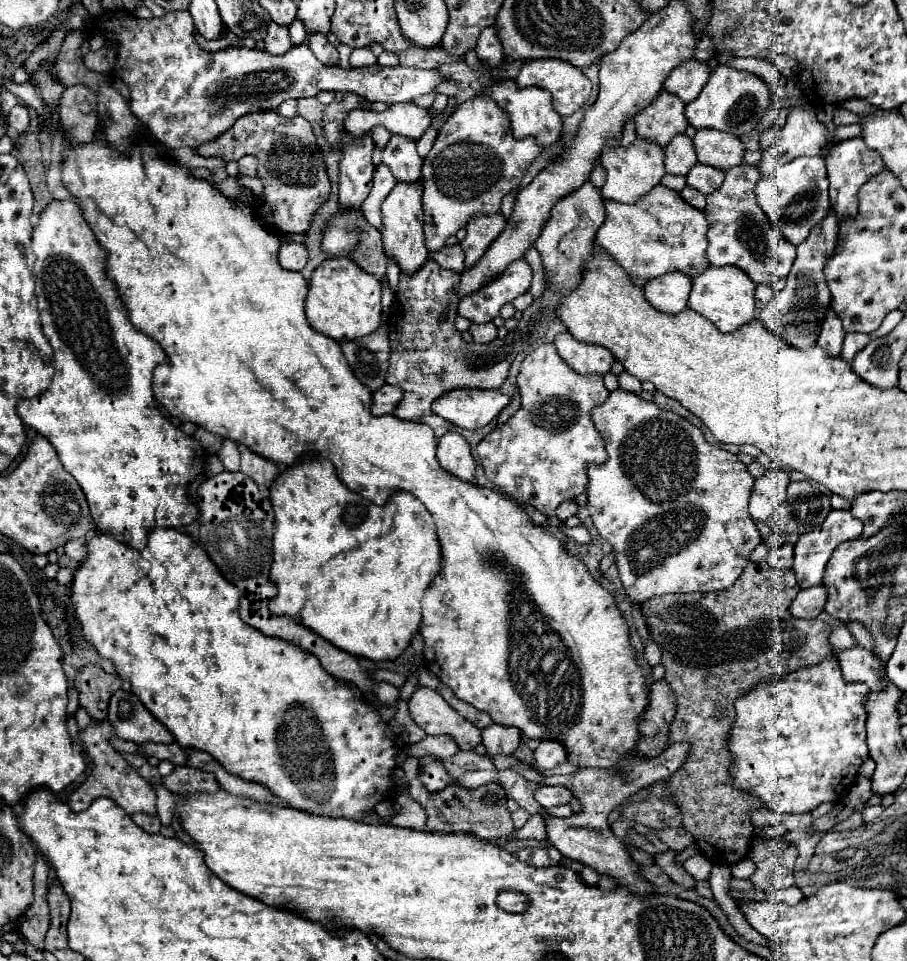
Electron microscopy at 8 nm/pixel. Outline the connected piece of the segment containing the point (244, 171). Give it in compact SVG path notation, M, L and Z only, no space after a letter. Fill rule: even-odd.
M246 155L238 161L240 165L240 175L246 175L246 177L258 177L258 159L254 155Z

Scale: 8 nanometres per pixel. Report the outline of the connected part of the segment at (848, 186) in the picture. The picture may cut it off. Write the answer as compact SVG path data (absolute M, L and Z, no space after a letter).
M844 139L838 141L828 157L826 157L826 169L828 169L828 181L830 181L830 203L836 211L836 215L846 217L846 215L854 215L856 207L858 207L858 199L856 199L856 191L864 185L864 181L868 181L870 175L876 175L876 171L882 169L882 159L880 155L876 155L876 151L864 147L862 139Z

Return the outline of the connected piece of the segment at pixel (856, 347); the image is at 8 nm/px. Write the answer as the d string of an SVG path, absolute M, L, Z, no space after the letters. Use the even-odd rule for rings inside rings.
M846 333L846 339L844 339L844 345L842 345L842 353L840 357L844 361L852 361L856 357L858 351L862 351L866 345L870 343L870 337L868 335L860 335L860 333Z

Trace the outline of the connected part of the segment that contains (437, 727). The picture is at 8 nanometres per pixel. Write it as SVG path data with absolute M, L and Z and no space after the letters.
M416 685L408 699L408 711L414 723L428 735L450 735L464 751L474 749L482 741L480 729L452 711L446 699L442 699L442 695L434 689Z

